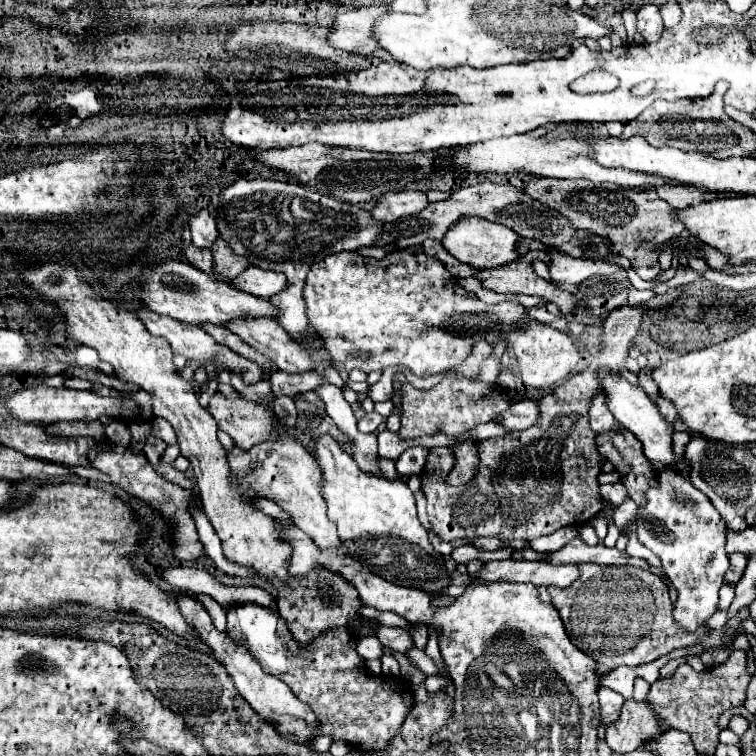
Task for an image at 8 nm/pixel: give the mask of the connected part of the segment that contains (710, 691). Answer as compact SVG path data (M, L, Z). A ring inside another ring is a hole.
M734 650L728 660L716 668L708 668L702 672L692 670L688 664L680 664L674 676L658 680L652 684L648 698L658 718L668 726L690 734L694 748L698 752L712 754L718 746L718 716L728 708L742 706L746 700L746 688L750 684L750 674L746 672L748 656L744 650ZM714 730L714 732L712 732Z

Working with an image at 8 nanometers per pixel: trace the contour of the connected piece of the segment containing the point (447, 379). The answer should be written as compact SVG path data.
M484 340L474 342L470 356L464 362L464 370L456 370L456 374L446 374L442 382L438 382L430 390L416 390L402 382L402 438L416 438L416 436L430 436L430 434L448 434L452 438L460 438L466 432L474 430L476 424L496 420L502 410L510 408L510 402L496 384L486 384L480 380L480 364L482 360L492 356L492 346Z

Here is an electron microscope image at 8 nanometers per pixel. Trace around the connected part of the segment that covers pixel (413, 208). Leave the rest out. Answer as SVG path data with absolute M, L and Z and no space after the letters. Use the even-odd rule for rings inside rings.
M402 190L402 192L386 192L376 200L376 206L372 210L372 218L380 222L394 222L402 216L418 214L428 206L424 192L414 190Z

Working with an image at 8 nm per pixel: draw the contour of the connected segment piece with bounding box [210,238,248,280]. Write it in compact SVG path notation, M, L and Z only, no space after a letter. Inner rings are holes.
M216 238L214 246L210 250L212 250L212 260L214 260L214 274L212 274L214 280L234 278L248 266L248 260L234 256L230 246L222 238Z

